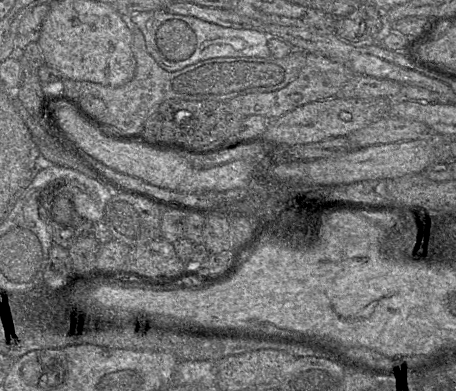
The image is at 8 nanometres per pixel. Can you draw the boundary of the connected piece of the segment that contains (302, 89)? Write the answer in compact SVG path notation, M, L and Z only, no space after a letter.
M309 52L298 76L285 87L273 92L239 95L225 102L233 111L243 116L261 115L267 119L275 119L304 104L335 97L352 75L354 74L343 64L322 54Z

